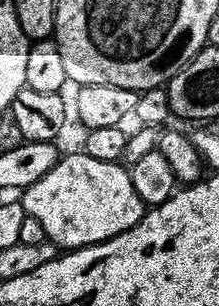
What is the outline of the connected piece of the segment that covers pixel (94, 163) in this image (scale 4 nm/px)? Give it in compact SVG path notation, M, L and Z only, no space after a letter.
M85 151L59 156L58 162L44 175L44 179L36 179L32 187L21 190L20 200L26 216L40 222L44 227L46 240L58 246L59 250L83 249L101 241L112 239L124 231L128 231L141 219L144 206L140 195L136 195L136 187L132 187L129 168L125 164L104 159L92 159Z

